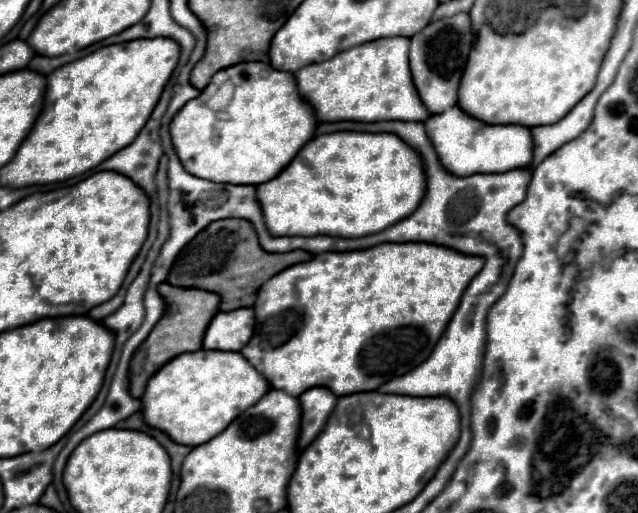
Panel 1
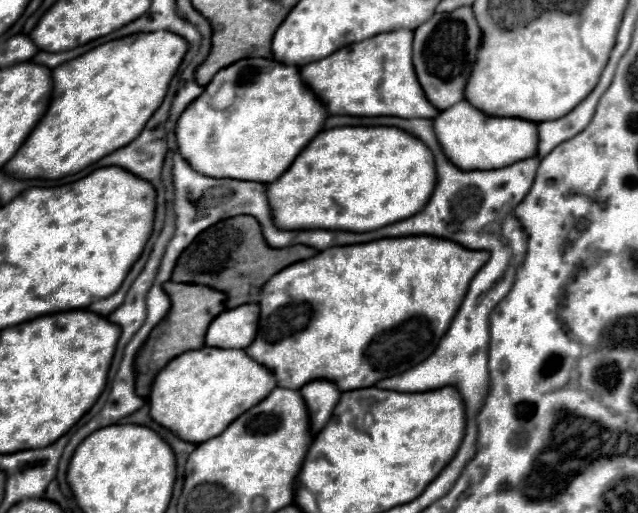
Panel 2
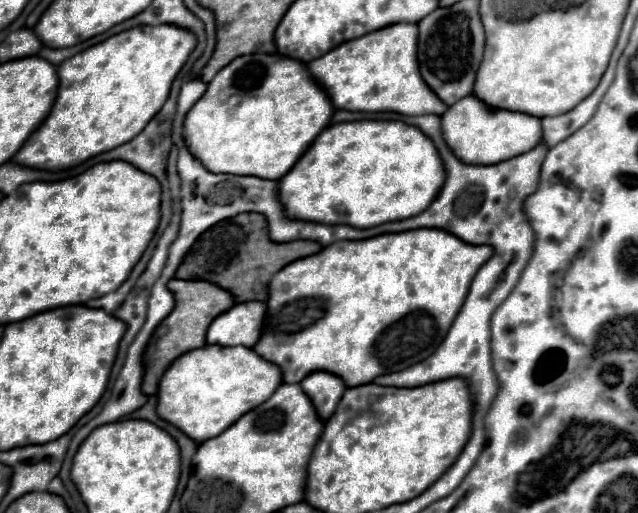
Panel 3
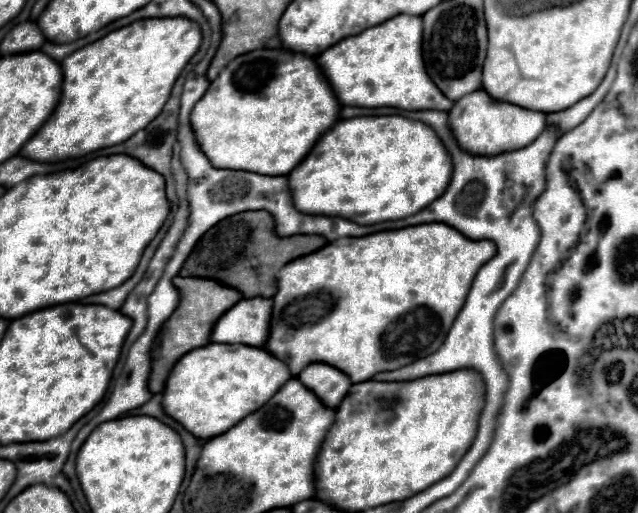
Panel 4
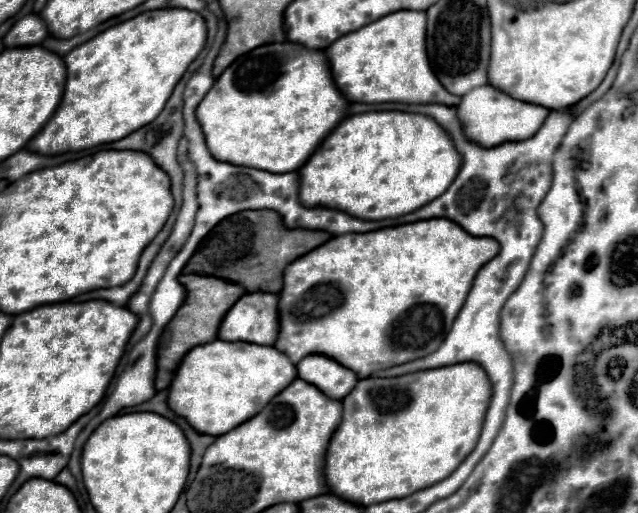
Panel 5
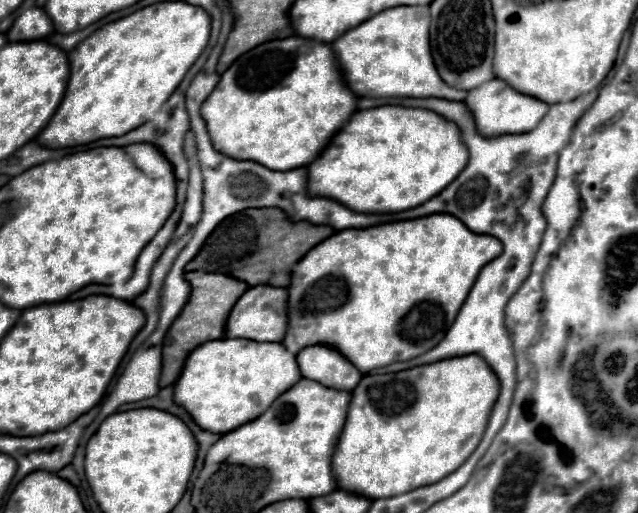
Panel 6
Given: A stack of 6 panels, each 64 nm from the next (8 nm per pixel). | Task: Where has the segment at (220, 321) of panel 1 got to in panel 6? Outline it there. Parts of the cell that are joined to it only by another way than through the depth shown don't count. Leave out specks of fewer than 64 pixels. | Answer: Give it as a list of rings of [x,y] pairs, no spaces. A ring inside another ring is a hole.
[[[254,286],[244,292],[244,296],[234,304],[228,322],[226,322],[226,338],[246,338],[256,342],[278,342],[284,338],[288,328],[286,320],[286,288],[272,286]]]

